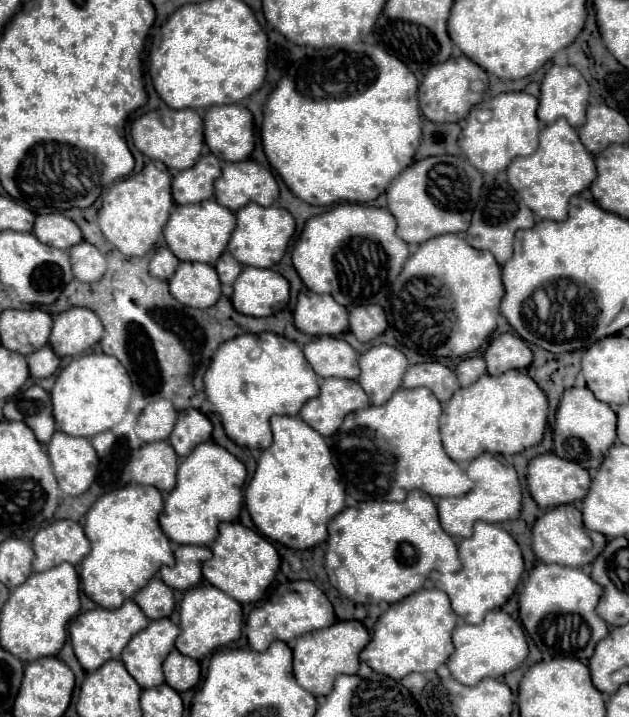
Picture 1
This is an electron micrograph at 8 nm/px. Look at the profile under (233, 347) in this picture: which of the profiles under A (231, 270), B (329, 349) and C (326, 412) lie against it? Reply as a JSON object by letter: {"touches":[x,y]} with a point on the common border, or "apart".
{"A":"apart","B":{"touches":[310,364]},"C":{"touches":[311,398]}}

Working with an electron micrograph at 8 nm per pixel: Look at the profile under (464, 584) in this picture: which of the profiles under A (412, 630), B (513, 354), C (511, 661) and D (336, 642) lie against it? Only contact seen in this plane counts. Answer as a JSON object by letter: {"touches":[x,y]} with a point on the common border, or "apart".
{"A":{"touches":[449,600]},"B":"apart","C":{"touches":[482,619]},"D":"apart"}

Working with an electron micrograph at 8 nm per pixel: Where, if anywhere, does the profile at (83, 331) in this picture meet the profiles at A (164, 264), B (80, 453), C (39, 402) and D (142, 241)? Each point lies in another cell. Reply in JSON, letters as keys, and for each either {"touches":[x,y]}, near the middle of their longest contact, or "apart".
{"A":"apart","B":"apart","C":"apart","D":"apart"}

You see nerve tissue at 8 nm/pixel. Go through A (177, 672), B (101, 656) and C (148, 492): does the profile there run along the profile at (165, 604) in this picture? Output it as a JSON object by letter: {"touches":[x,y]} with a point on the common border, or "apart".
{"A":"apart","B":{"touches":[141,608]},"C":{"touches":[145,584]}}

